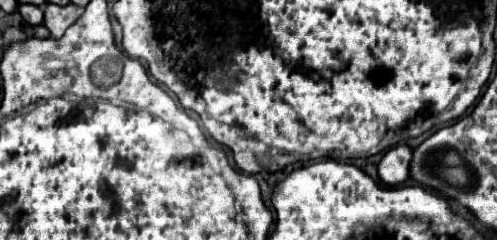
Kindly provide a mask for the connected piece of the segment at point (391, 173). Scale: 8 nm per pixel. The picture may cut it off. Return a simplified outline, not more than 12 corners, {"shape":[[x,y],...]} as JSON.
{"shape":[[395,146],[381,158],[377,176],[387,186],[407,180],[409,146]]}

